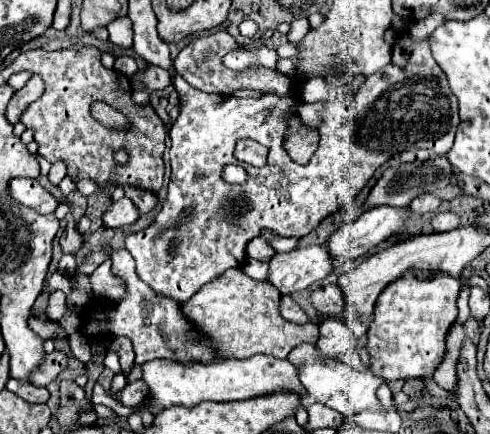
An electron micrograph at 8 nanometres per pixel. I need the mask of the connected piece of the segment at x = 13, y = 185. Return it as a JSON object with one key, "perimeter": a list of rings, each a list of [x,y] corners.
{"perimeter":[[[13,178],[9,182],[9,190],[19,204],[29,206],[41,214],[51,214],[59,206],[59,200],[37,180],[31,178]]]}

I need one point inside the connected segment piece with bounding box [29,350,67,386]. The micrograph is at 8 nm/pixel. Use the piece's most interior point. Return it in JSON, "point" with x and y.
{"point":[55,362]}

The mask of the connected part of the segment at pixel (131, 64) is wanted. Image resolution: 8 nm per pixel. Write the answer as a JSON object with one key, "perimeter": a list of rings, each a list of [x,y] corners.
{"perimeter":[[[121,56],[121,58],[115,60],[115,70],[119,70],[125,76],[133,76],[139,68],[137,68],[137,62],[133,57]]]}

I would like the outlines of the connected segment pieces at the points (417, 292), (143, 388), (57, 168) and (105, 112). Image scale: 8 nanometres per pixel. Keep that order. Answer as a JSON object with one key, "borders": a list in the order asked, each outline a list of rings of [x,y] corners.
{"borders":[[[[407,274],[407,278],[399,278],[399,282],[391,282],[383,294],[379,294],[379,302],[375,302],[373,320],[367,332],[367,352],[371,358],[369,370],[385,382],[393,380],[409,380],[431,376],[435,368],[441,364],[445,356],[445,336],[457,318],[457,296],[461,290],[461,280],[451,278],[449,274],[431,274],[431,278],[421,280],[415,274]]],[[[137,380],[137,382],[131,382],[127,384],[119,394],[117,394],[117,400],[125,406],[141,406],[145,404],[145,398],[147,398],[149,390],[147,390],[147,384],[143,380]]],[[[55,162],[55,164],[51,166],[51,170],[49,170],[49,182],[51,182],[51,184],[59,184],[59,182],[65,178],[65,174],[67,174],[65,162]]],[[[95,102],[91,106],[91,114],[95,120],[99,120],[105,126],[113,126],[113,128],[125,128],[127,126],[127,118],[103,102]]]]}

